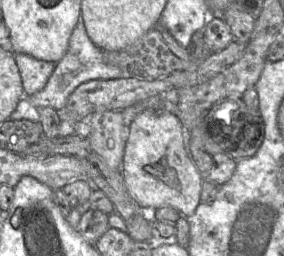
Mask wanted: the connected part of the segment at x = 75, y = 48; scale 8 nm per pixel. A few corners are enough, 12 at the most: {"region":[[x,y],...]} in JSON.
{"region":[[80,16],[45,87],[28,97],[61,110],[77,86],[123,78]]}

